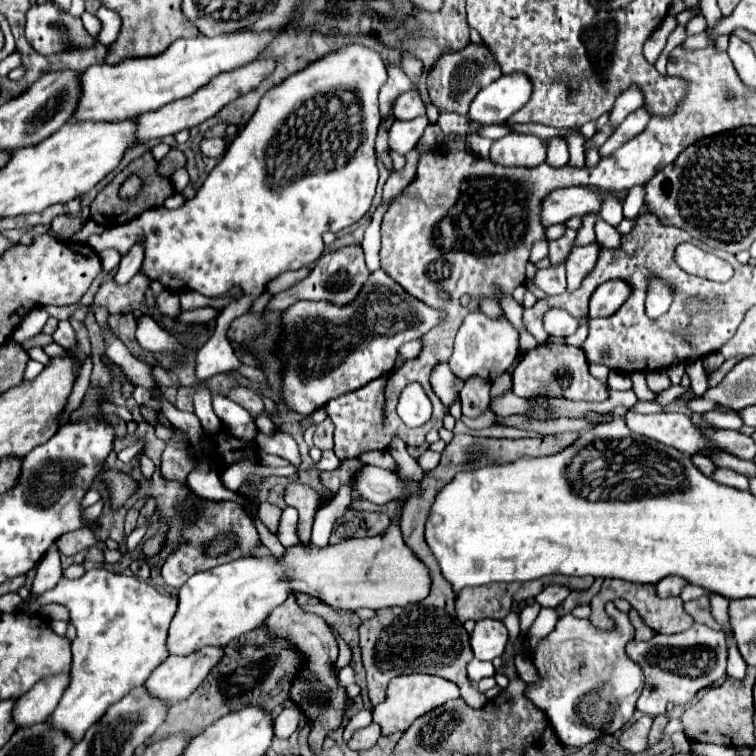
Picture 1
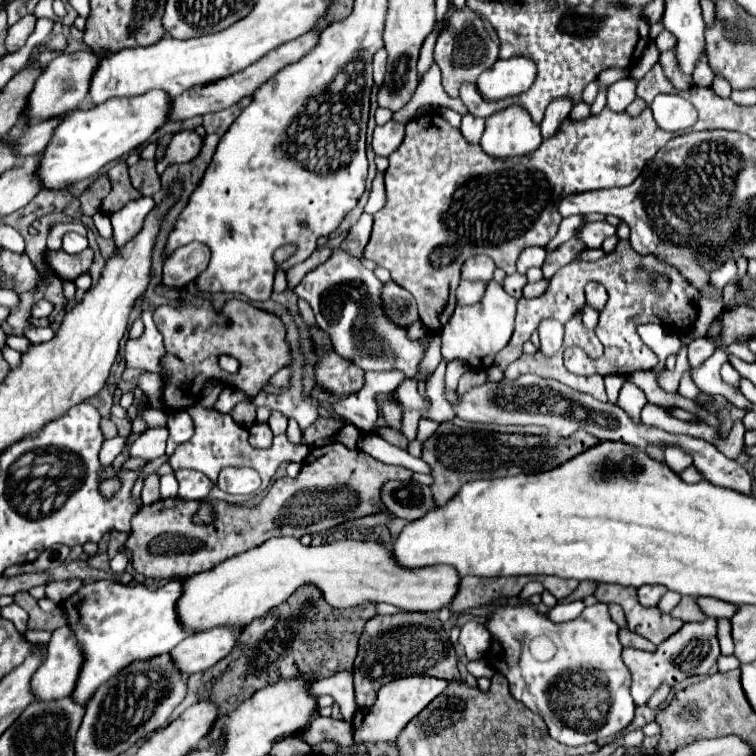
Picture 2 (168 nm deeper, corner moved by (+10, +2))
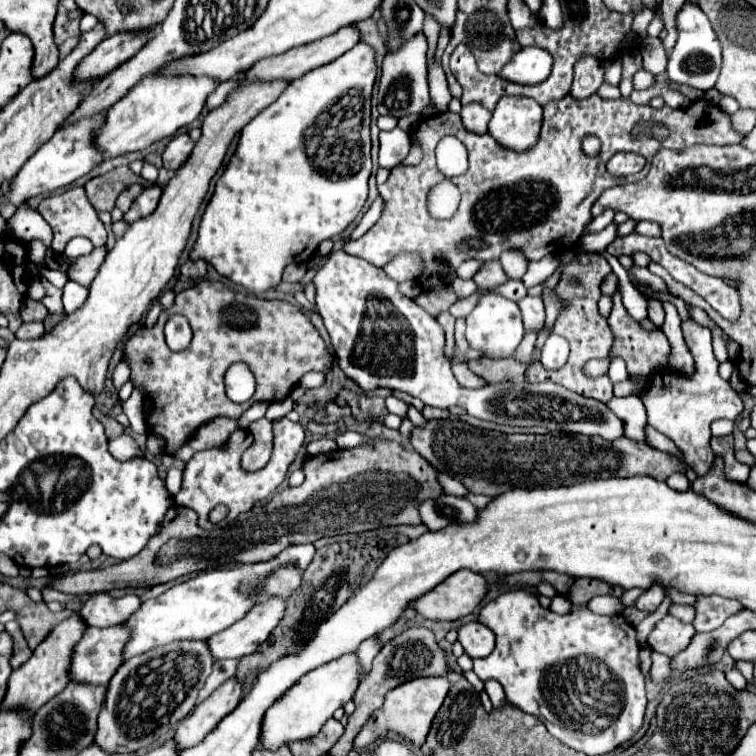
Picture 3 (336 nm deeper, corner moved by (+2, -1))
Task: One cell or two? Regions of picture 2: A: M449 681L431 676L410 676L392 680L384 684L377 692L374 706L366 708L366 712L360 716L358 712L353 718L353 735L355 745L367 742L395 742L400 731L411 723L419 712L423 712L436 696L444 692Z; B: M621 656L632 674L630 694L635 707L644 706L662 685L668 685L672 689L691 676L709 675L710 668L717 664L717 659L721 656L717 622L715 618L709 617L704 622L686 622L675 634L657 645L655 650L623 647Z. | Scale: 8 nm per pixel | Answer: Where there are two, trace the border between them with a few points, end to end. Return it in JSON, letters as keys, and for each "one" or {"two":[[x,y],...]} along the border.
{"A":"one","B":"one"}

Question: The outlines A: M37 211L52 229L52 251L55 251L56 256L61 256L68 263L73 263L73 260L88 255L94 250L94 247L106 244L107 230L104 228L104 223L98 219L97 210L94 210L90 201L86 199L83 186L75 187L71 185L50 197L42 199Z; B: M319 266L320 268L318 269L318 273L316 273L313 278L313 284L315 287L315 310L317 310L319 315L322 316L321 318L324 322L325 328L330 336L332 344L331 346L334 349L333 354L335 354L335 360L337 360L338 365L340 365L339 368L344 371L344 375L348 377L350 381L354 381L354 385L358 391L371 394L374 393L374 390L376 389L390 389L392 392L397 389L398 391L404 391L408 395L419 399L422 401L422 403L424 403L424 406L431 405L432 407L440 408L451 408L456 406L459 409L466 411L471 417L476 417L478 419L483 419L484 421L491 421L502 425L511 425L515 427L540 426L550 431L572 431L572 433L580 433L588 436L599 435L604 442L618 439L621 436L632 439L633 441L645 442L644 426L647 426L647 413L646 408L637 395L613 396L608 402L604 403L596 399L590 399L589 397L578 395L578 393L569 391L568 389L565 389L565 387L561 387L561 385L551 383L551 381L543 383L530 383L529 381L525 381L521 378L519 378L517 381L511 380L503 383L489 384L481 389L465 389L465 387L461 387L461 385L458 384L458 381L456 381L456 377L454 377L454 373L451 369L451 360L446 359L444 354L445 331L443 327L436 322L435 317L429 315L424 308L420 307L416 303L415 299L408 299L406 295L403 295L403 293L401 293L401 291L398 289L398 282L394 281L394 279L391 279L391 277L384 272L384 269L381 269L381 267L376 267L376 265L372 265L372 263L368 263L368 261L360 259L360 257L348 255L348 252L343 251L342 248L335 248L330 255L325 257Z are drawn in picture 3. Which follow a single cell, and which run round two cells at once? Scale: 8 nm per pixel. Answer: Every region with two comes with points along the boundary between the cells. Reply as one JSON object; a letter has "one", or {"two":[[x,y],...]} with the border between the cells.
{"A":{"two":[[94,246],[84,236],[75,236],[65,246],[62,256]]},"B":{"two":[[606,403],[605,405],[621,421],[623,435]]}}

